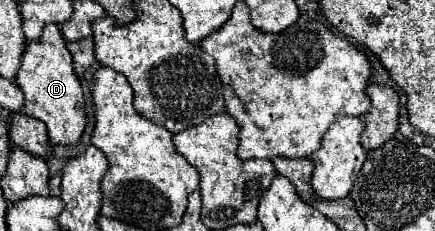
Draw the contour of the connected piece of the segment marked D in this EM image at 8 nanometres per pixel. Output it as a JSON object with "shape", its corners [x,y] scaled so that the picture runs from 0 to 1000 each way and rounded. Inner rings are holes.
{"shape":[[[106,108],[87,177],[60,177],[51,229],[51,281],[37,333],[41,377],[55,403],[55,489],[97,524],[110,558],[110,602],[124,628],[175,628],[193,576],[193,403],[166,290],[166,238],[152,212],[152,177],[133,108]]]}

